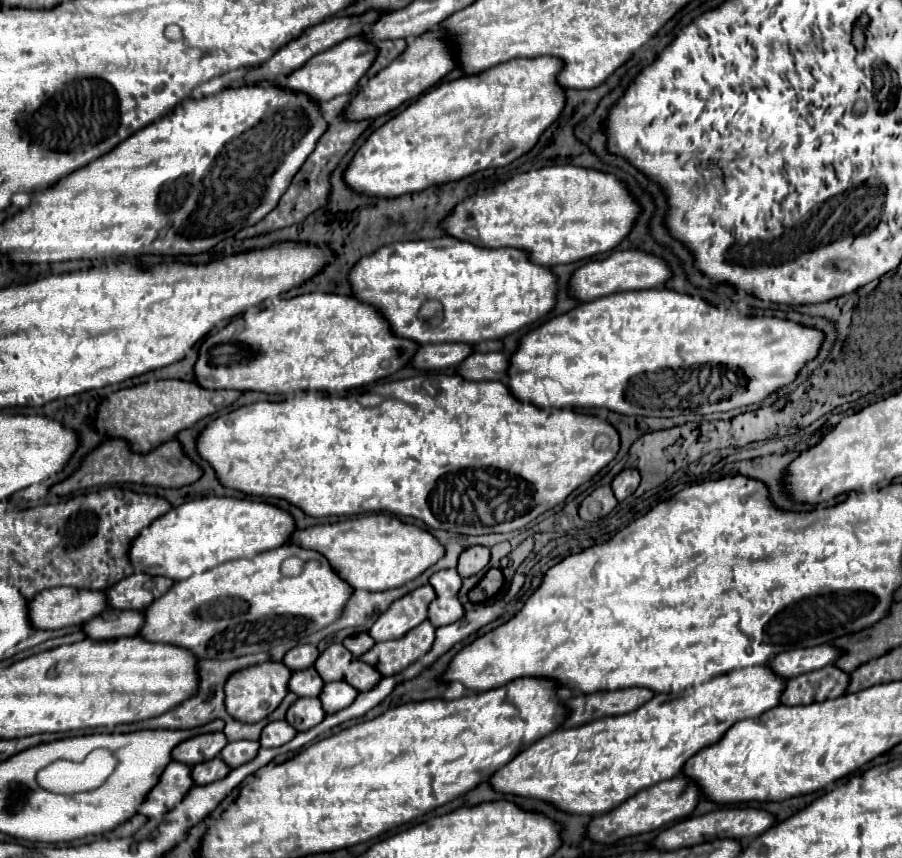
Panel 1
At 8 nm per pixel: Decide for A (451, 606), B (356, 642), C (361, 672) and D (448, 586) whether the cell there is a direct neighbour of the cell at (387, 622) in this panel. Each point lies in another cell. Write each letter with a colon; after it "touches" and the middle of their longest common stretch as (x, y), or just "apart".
A: touches (428, 605)
B: touches (371, 636)
C: apart
D: touches (433, 589)

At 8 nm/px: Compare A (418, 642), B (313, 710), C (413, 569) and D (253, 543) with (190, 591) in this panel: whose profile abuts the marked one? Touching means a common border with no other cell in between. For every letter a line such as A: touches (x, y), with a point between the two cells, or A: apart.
A: apart
B: apart
C: touches (327, 562)
D: touches (228, 561)

